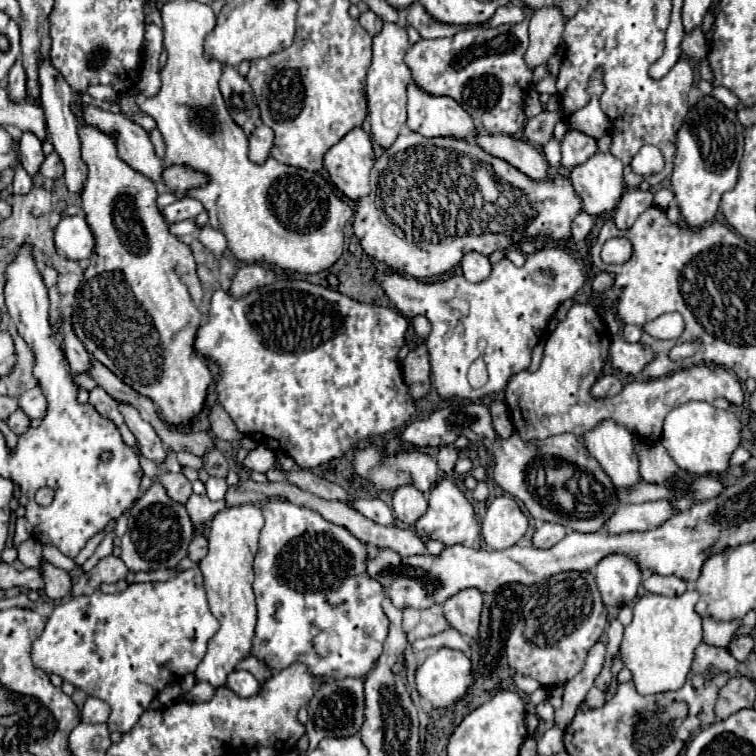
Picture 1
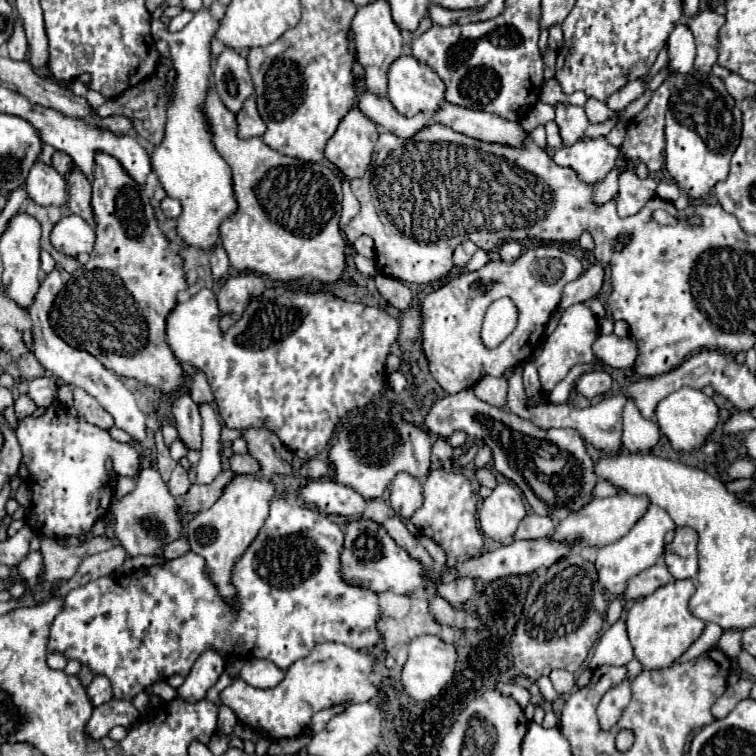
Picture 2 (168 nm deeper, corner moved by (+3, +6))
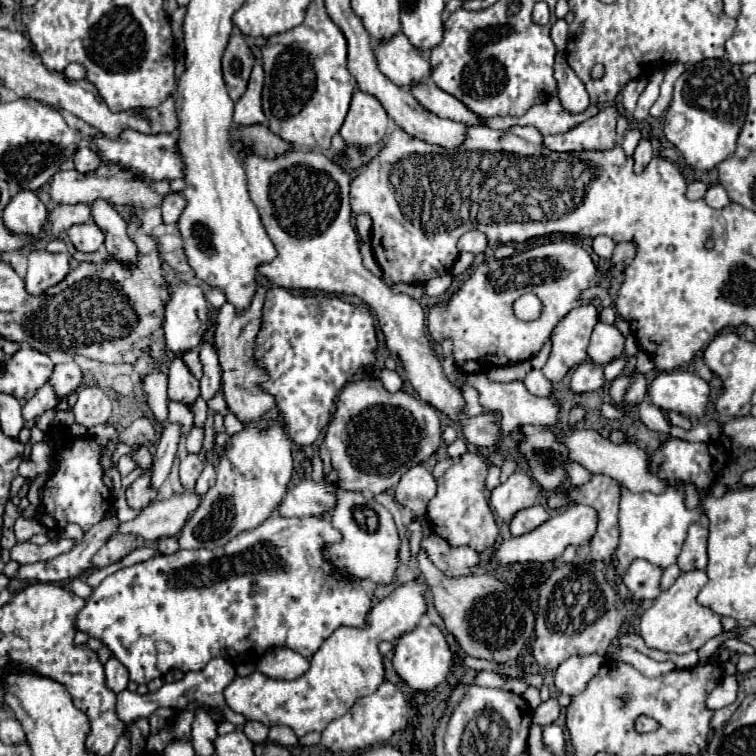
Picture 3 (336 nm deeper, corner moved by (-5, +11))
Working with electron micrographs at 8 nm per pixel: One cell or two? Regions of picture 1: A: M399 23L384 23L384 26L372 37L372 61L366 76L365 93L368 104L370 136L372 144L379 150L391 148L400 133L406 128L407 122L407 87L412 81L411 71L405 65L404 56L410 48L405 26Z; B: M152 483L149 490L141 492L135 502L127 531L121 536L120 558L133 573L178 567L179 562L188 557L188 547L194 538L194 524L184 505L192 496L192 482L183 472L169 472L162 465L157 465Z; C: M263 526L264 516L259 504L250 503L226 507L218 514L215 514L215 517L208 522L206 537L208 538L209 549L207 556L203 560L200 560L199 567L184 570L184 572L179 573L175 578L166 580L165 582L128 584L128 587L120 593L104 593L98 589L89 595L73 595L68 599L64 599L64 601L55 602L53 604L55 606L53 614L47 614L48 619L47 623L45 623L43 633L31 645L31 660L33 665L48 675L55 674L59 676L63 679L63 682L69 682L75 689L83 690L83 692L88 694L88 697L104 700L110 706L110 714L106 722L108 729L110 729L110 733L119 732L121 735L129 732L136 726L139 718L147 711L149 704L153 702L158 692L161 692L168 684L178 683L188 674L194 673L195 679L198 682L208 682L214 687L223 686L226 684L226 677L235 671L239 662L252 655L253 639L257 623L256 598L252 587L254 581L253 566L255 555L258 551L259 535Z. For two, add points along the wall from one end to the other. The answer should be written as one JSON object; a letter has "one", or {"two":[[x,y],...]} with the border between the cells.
{"A":"one","B":{"two":[[155,481],[159,482],[173,500],[183,504]]},"C":{"two":[[198,567],[207,605],[219,625],[209,638],[206,651],[194,673]]}}

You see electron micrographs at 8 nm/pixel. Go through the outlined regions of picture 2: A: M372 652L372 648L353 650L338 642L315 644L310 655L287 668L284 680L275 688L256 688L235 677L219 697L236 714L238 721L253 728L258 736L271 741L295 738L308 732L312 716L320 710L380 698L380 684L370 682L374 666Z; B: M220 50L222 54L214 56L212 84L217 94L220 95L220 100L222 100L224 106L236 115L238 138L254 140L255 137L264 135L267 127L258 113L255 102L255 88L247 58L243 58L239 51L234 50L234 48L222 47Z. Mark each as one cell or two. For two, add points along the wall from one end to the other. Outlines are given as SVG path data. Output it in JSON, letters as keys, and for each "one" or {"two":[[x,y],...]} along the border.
{"A":"one","B":{"two":[[254,95],[252,94],[235,114]]}}

